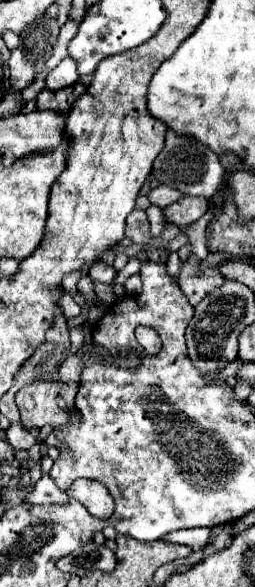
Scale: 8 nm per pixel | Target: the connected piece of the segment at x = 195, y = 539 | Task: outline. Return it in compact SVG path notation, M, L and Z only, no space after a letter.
M180 529L180 531L172 531L168 535L164 535L160 541L168 541L168 543L178 543L178 545L188 545L192 547L192 555L185 561L184 565L179 565L176 571L187 571L202 559L202 547L206 545L206 541L210 539L210 529Z

